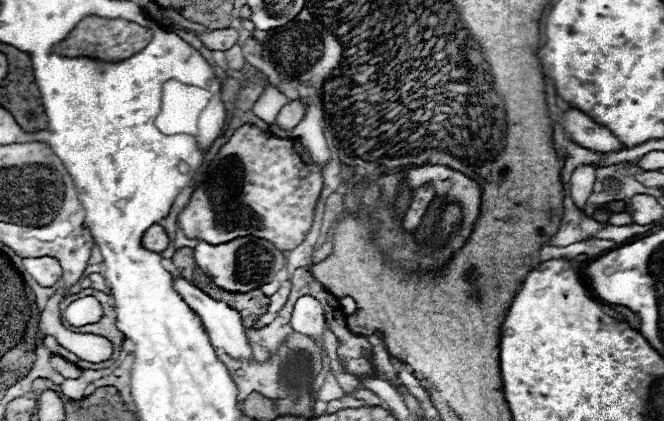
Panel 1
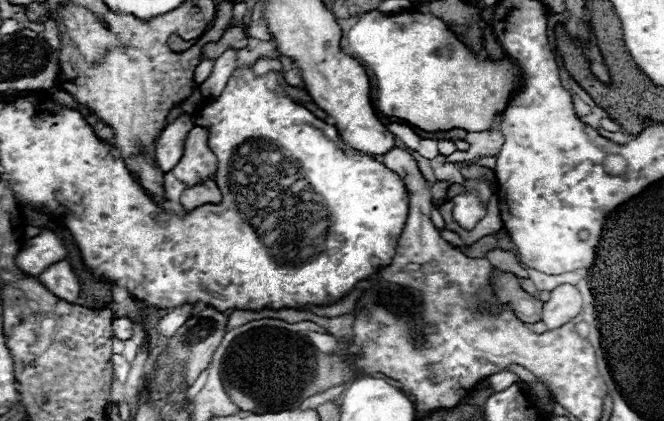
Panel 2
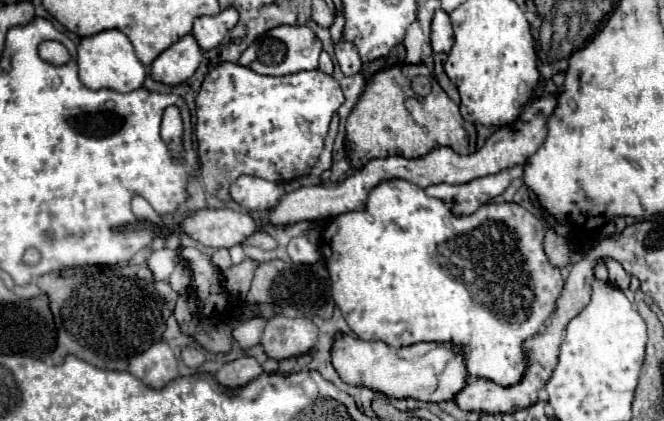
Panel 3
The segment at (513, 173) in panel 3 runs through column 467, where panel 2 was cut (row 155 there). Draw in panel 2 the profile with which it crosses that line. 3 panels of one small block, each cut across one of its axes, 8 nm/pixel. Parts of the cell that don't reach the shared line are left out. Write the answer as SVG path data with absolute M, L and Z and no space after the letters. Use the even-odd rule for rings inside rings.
M194 126L188 132L182 160L172 168L174 178L180 180L182 184L186 184L188 188L198 186L216 176L218 160L210 152L206 140L208 140L208 132L200 126Z

